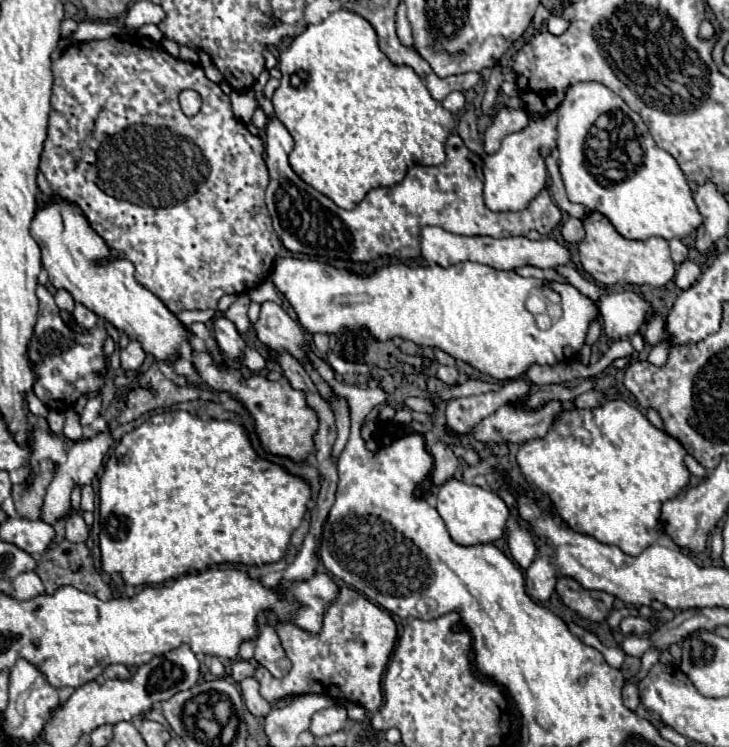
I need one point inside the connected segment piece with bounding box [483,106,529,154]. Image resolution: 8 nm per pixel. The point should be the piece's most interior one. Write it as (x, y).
(506, 121)

